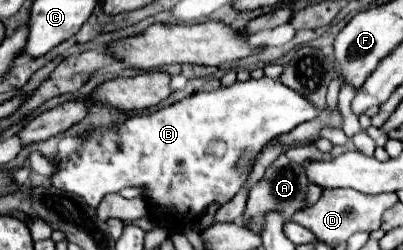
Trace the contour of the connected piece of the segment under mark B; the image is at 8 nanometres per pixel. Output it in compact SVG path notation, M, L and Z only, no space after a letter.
M267 76L247 82L235 82L229 88L217 88L209 92L195 92L189 98L175 102L163 110L143 116L131 116L127 122L95 130L85 138L85 146L79 154L69 156L67 164L57 168L51 176L55 188L81 196L89 206L97 208L107 192L119 192L127 186L147 186L147 200L153 206L153 214L165 216L169 220L191 220L201 214L211 202L223 204L231 200L239 188L245 184L249 172L235 168L243 150L259 152L271 138L291 132L301 122L317 116L317 108L303 94L287 88L279 80Z

